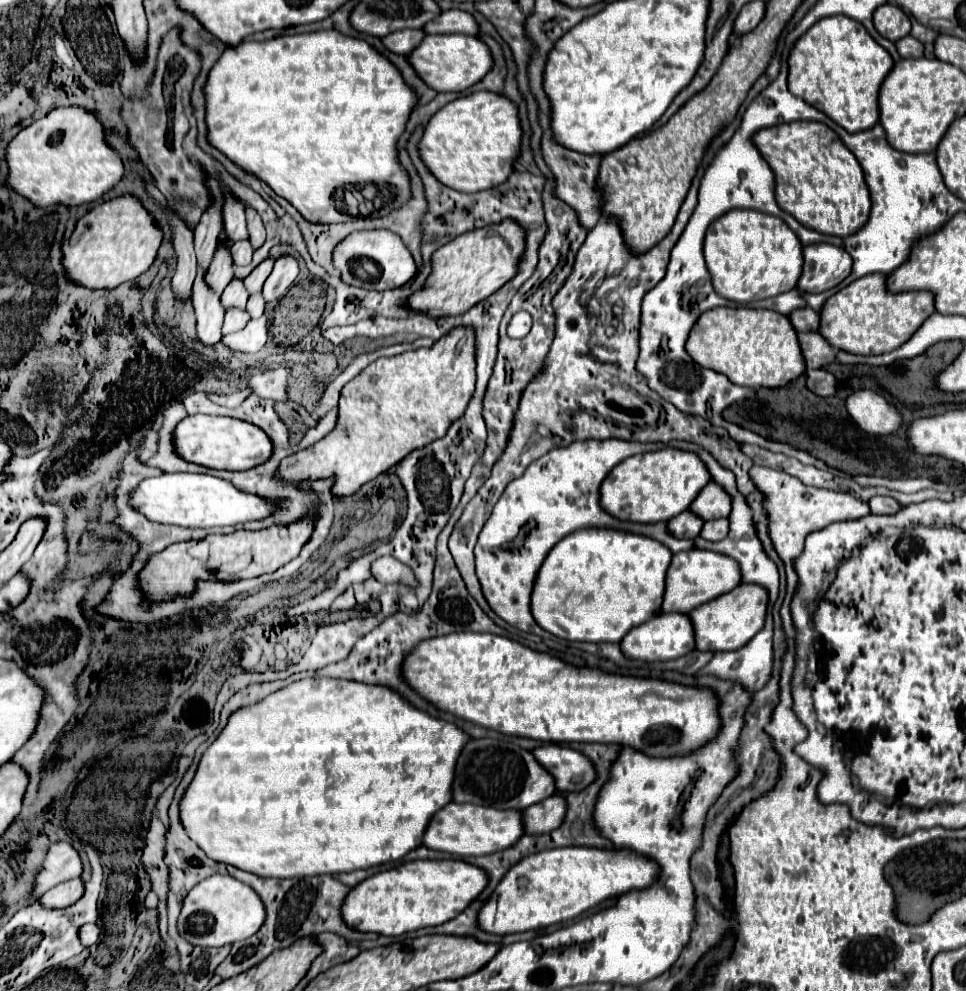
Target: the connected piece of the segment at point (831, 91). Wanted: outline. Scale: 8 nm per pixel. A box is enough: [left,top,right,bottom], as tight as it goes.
[788,16,894,132]

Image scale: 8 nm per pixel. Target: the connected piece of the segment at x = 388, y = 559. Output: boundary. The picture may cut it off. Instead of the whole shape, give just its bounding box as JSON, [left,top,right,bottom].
[372,556,418,588]

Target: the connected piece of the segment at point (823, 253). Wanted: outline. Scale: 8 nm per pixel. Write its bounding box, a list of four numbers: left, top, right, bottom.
[798,244,852,294]

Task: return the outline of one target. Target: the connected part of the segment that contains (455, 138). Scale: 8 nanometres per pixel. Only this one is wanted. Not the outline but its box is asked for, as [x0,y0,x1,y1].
[418,92,522,192]

